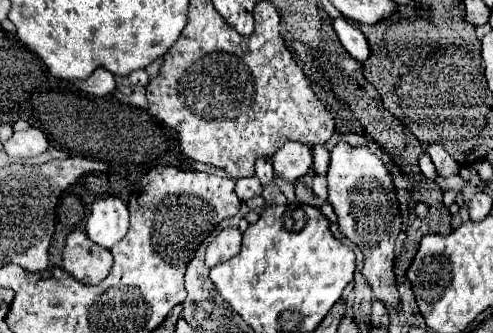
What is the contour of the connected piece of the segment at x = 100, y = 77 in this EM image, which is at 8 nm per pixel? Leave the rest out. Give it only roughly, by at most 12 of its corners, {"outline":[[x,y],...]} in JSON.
{"outline":[[94,70],[90,78],[74,82],[82,92],[106,96],[114,92],[114,76]]}

